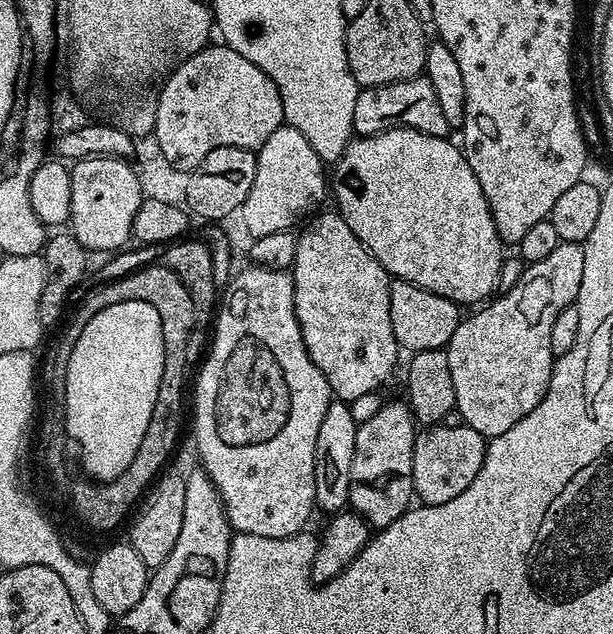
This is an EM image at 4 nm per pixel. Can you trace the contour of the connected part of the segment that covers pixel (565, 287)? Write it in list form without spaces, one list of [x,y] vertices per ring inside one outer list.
[[[560,241],[559,246],[550,249],[540,261],[530,262],[515,284],[503,293],[504,297],[496,296],[480,308],[484,308],[480,313],[472,317],[464,316],[460,320],[457,331],[453,331],[445,346],[445,352],[449,359],[449,375],[453,375],[455,407],[461,411],[463,424],[472,425],[484,438],[490,439],[509,431],[513,423],[525,419],[525,415],[541,403],[547,394],[553,368],[553,319],[557,319],[559,312],[578,298],[584,271],[582,244],[578,241]]]

